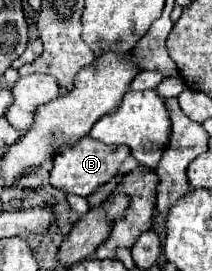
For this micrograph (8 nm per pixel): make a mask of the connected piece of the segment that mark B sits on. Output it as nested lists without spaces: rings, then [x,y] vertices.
[[[87,135],[87,137],[83,137],[83,141],[77,141],[75,145],[63,145],[63,149],[59,151],[59,157],[55,157],[55,161],[53,161],[51,185],[61,191],[67,191],[67,193],[87,197],[97,187],[101,187],[109,179],[113,179],[119,173],[119,167],[127,157],[129,157],[129,149],[125,145],[111,147],[111,145],[95,141],[93,137]]]

